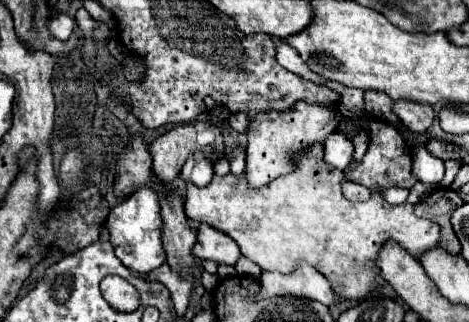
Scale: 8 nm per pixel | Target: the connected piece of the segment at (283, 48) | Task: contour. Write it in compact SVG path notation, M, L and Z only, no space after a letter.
M279 42L279 44L277 44L277 62L279 62L283 68L287 68L287 70L291 70L291 72L295 72L295 74L299 74L299 76L315 82L315 84L327 84L327 82L329 82L327 78L311 72L311 70L307 68L307 64L301 60L299 52L295 52L295 48L291 48L287 42Z

